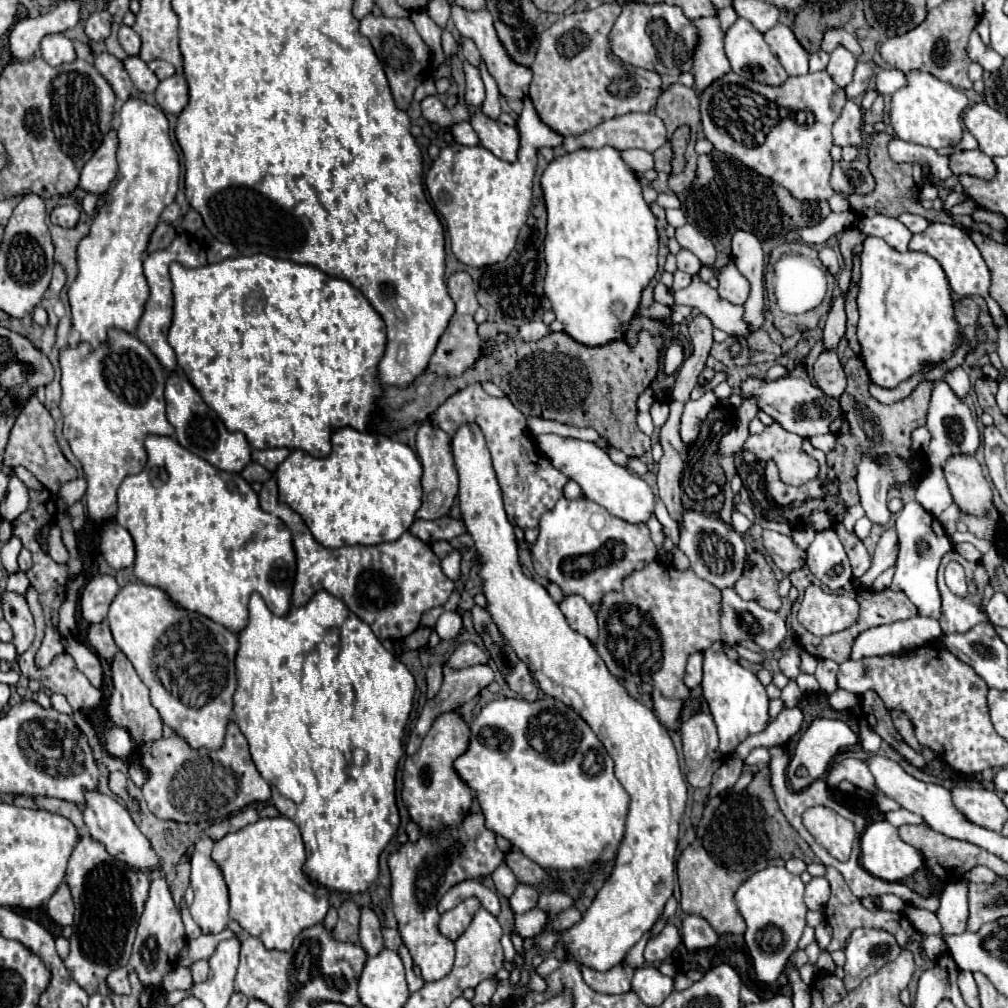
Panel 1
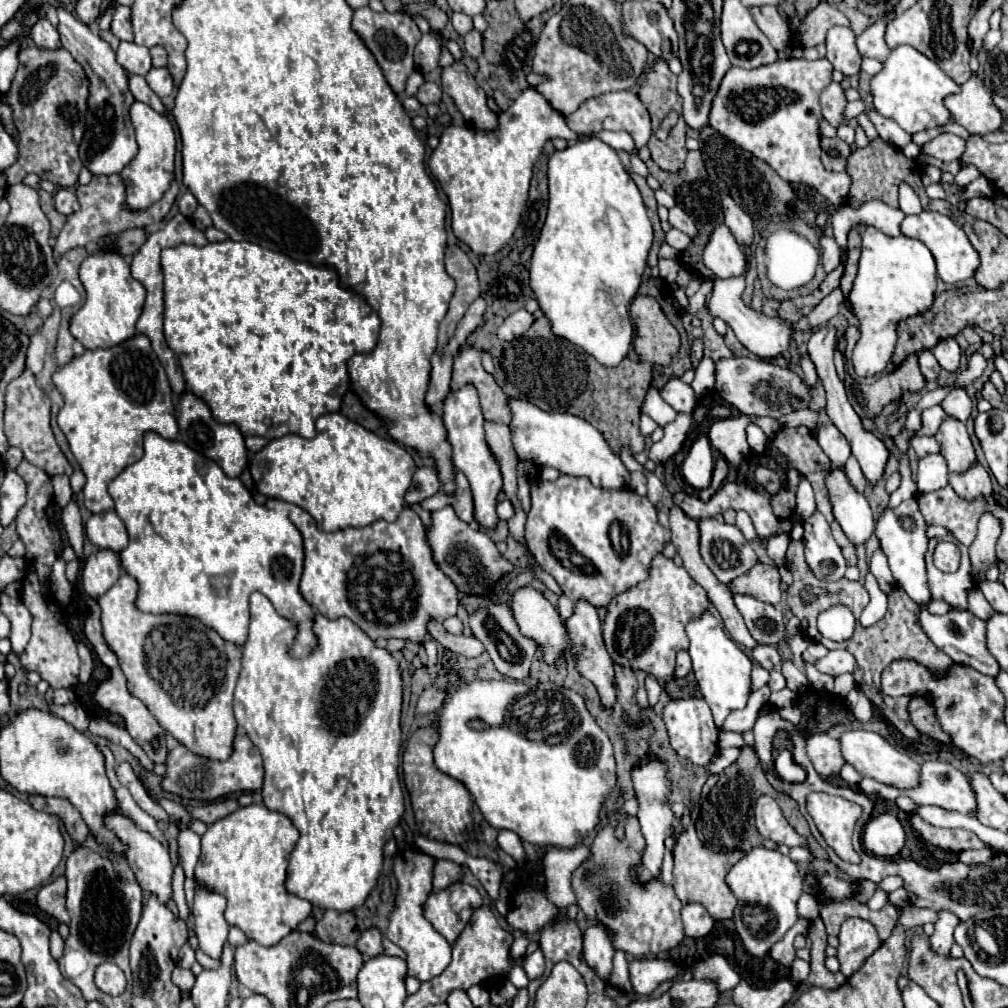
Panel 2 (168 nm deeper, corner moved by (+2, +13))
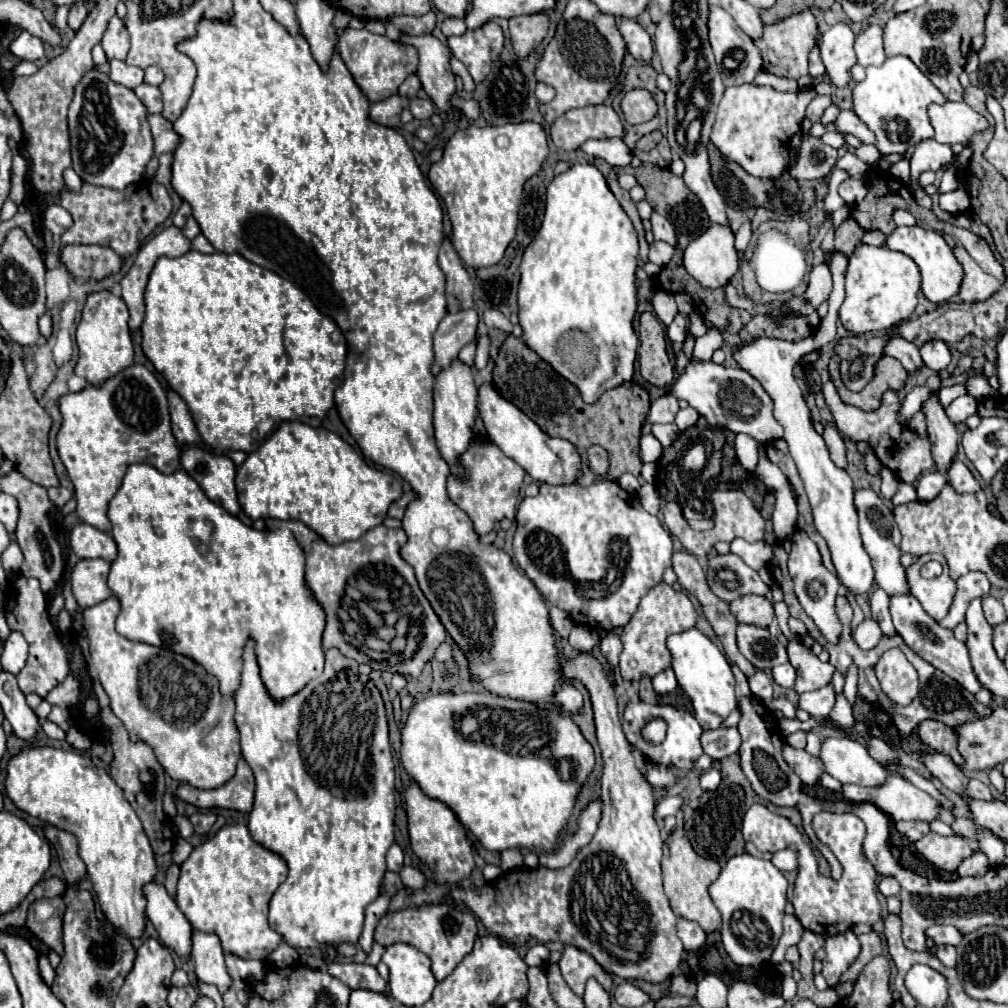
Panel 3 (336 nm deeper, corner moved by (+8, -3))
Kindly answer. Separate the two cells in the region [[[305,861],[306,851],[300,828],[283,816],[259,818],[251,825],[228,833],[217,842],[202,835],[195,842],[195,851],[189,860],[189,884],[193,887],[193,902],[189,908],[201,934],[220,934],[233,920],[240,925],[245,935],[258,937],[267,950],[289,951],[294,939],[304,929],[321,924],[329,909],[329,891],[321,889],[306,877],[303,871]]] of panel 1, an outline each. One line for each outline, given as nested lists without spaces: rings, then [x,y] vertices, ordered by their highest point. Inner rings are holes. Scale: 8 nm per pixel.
[[[277,816],[258,819],[238,831],[228,833],[215,842],[212,861],[218,864],[222,878],[228,889],[229,916],[252,937],[258,937],[267,950],[287,952],[293,941],[304,929],[322,923],[329,909],[329,891],[310,882],[303,868],[306,851],[300,828],[290,819]]]
[[[202,835],[195,842],[195,851],[192,858],[189,860],[191,866],[191,875],[189,884],[193,887],[193,902],[191,903],[190,913],[198,927],[201,929],[201,934],[217,935],[221,931],[228,928],[231,917],[229,916],[229,895],[226,883],[222,878],[222,873],[212,861],[212,850],[215,842],[210,837]]]

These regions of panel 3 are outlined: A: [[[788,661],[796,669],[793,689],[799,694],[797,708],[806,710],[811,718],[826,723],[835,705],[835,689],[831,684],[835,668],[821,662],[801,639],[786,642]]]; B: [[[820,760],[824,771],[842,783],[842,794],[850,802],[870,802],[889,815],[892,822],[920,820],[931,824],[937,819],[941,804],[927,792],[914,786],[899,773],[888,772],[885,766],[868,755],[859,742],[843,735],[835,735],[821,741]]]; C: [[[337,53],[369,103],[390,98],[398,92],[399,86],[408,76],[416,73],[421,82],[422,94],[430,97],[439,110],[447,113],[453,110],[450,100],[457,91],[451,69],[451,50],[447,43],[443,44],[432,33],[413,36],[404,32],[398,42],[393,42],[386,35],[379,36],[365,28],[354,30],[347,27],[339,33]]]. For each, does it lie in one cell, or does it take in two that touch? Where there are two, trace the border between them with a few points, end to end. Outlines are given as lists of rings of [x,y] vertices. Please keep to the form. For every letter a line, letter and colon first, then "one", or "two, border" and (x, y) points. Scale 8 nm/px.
A: two, border (830, 683), (825, 683), (818, 688), (803, 691), (799, 694)
B: two, border (888, 772), (885, 779), (877, 785), (867, 786), (850, 782), (842, 784)
C: two, border (398, 41), (409, 44), (415, 50), (418, 59), (416, 72)

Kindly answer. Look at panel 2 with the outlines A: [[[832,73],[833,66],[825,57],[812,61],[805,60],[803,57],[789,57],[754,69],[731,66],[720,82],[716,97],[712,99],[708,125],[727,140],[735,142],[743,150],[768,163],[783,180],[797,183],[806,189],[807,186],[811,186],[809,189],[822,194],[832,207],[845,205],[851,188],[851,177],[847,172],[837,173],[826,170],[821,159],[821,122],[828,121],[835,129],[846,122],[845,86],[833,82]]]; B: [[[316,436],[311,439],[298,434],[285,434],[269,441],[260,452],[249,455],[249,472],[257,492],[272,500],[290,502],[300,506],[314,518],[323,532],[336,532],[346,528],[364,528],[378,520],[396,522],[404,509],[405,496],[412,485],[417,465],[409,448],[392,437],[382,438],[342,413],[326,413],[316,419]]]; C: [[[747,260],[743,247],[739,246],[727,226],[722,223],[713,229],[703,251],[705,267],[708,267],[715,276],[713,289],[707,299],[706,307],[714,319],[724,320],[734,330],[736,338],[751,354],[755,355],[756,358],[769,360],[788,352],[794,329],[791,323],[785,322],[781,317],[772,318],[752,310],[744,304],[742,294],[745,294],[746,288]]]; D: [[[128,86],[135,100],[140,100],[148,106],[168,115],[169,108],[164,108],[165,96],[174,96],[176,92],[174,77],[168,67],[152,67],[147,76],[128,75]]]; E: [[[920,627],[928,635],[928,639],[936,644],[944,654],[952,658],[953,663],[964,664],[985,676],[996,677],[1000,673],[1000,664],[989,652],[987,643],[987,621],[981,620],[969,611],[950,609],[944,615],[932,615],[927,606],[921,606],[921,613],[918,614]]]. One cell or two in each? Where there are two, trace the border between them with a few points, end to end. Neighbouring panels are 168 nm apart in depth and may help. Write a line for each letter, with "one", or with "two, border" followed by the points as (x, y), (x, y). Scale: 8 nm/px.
A: two, border (832, 82), (820, 93), (819, 97), (821, 116), (824, 119)
B: one
C: two, border (744, 275), (729, 277), (715, 278)
D: two, border (145, 77), (147, 85), (163, 100)
E: one

